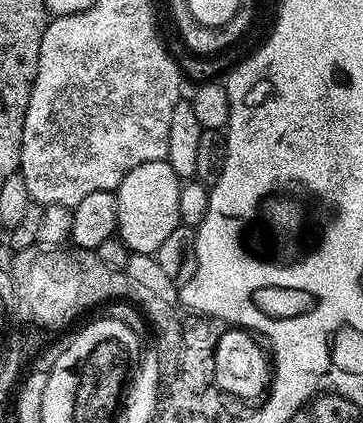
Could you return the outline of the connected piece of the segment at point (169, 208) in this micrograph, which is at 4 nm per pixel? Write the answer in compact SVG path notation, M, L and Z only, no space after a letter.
M166 160L155 163L143 163L135 167L117 186L117 231L116 236L126 245L130 253L152 253L156 254L158 247L163 244L163 239L171 235L181 224L179 215L179 191L183 184L182 178L175 175L175 171Z

